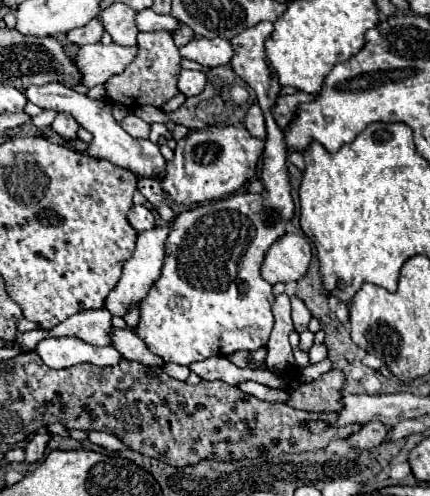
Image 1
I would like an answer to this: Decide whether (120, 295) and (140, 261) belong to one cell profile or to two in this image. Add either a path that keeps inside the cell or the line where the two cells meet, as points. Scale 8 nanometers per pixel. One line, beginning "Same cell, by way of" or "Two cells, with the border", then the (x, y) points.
Same cell, by way of (125, 283), (138, 278)

